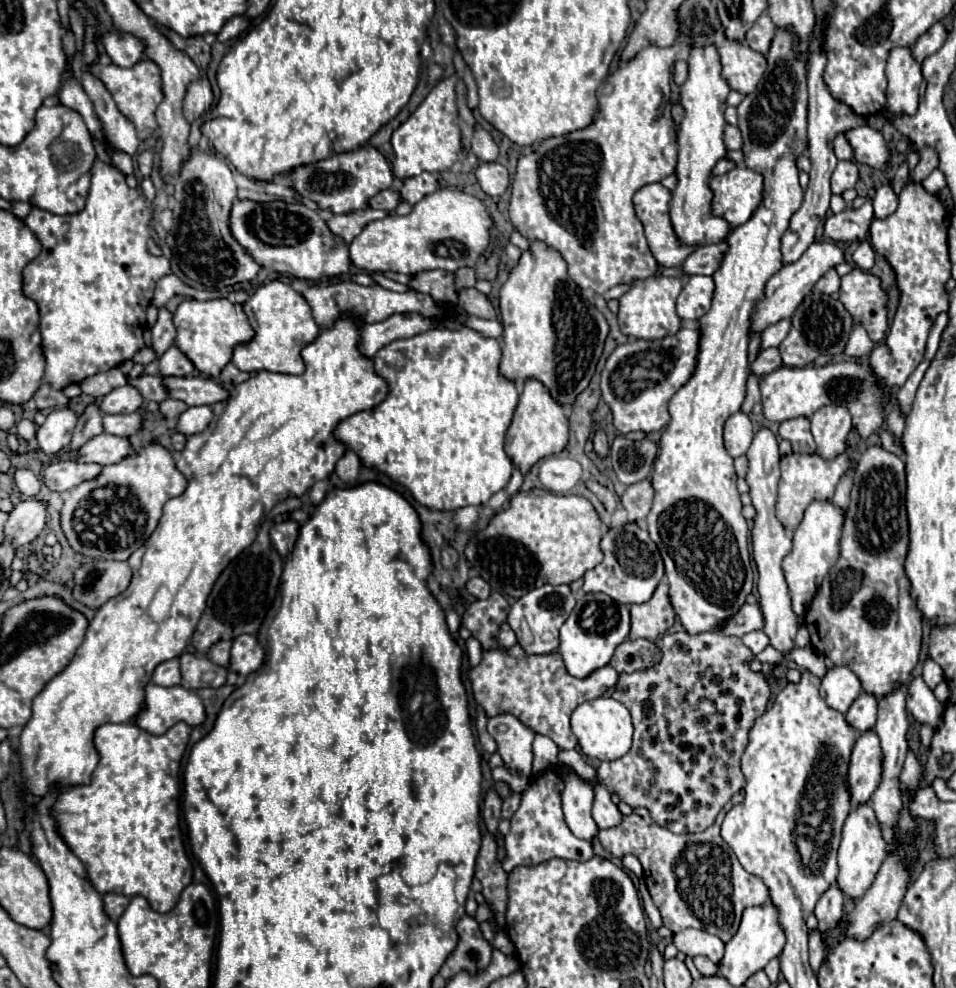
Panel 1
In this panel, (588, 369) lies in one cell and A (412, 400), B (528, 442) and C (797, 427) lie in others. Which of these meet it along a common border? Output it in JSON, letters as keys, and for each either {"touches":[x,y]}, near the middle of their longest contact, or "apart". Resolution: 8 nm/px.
{"A":{"touches":[499,366]},"B":{"touches":[546,388]},"C":"apart"}

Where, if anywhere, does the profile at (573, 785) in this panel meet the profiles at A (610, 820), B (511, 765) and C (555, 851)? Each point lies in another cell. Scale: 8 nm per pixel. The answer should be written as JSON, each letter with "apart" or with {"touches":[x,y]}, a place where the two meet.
{"A":{"touches":[592,807]},"B":"apart","C":{"touches":[563,812]}}

